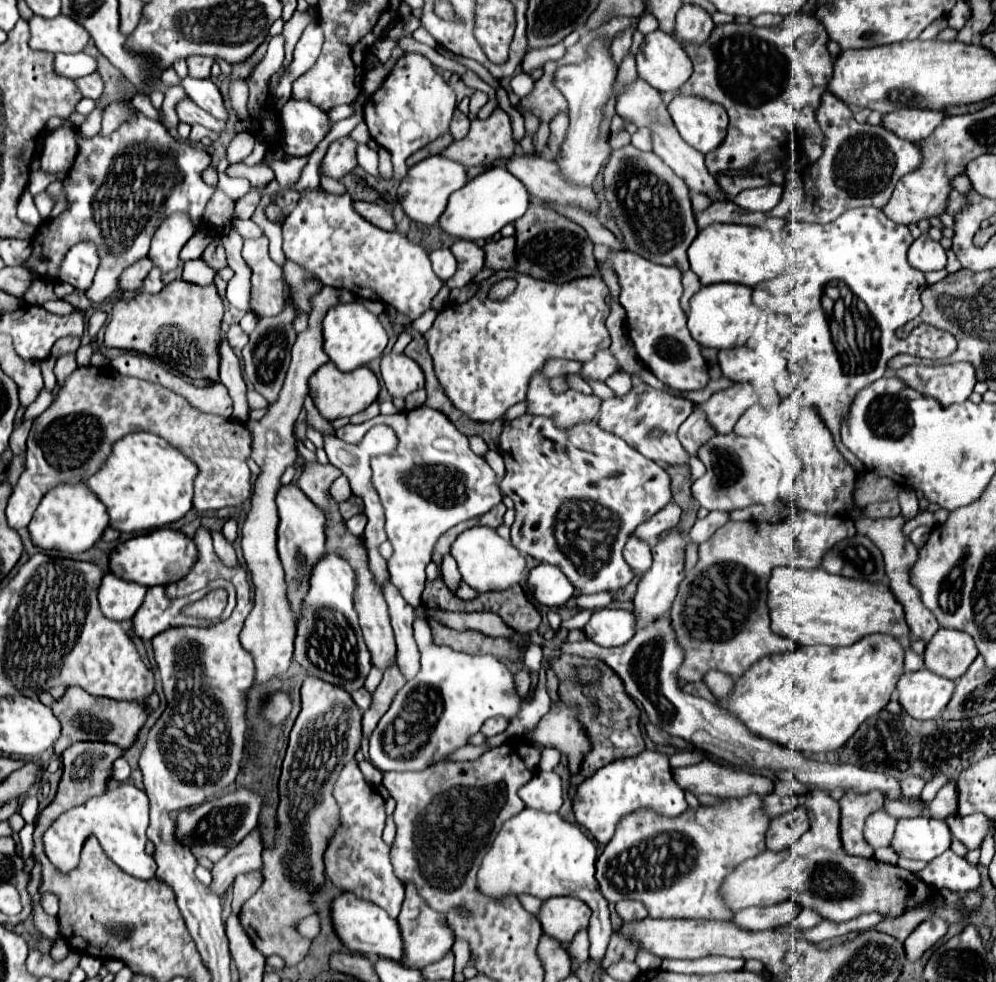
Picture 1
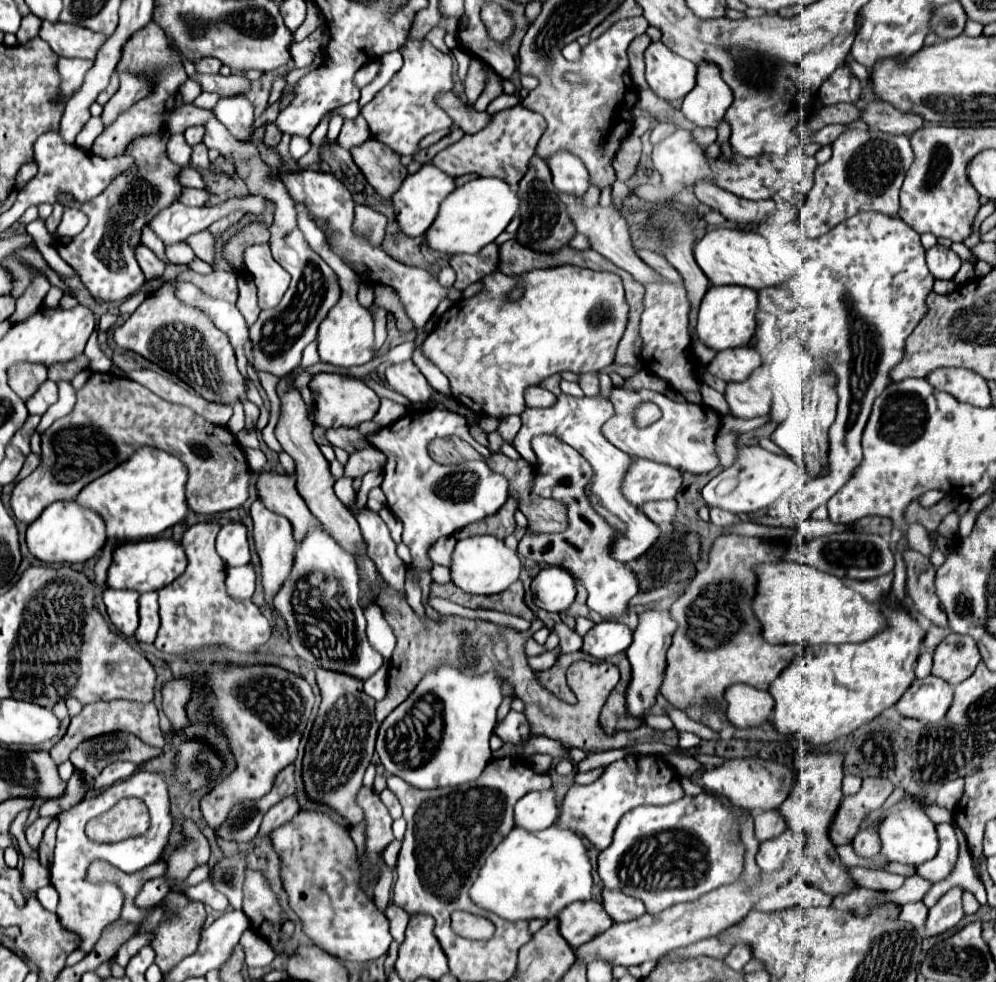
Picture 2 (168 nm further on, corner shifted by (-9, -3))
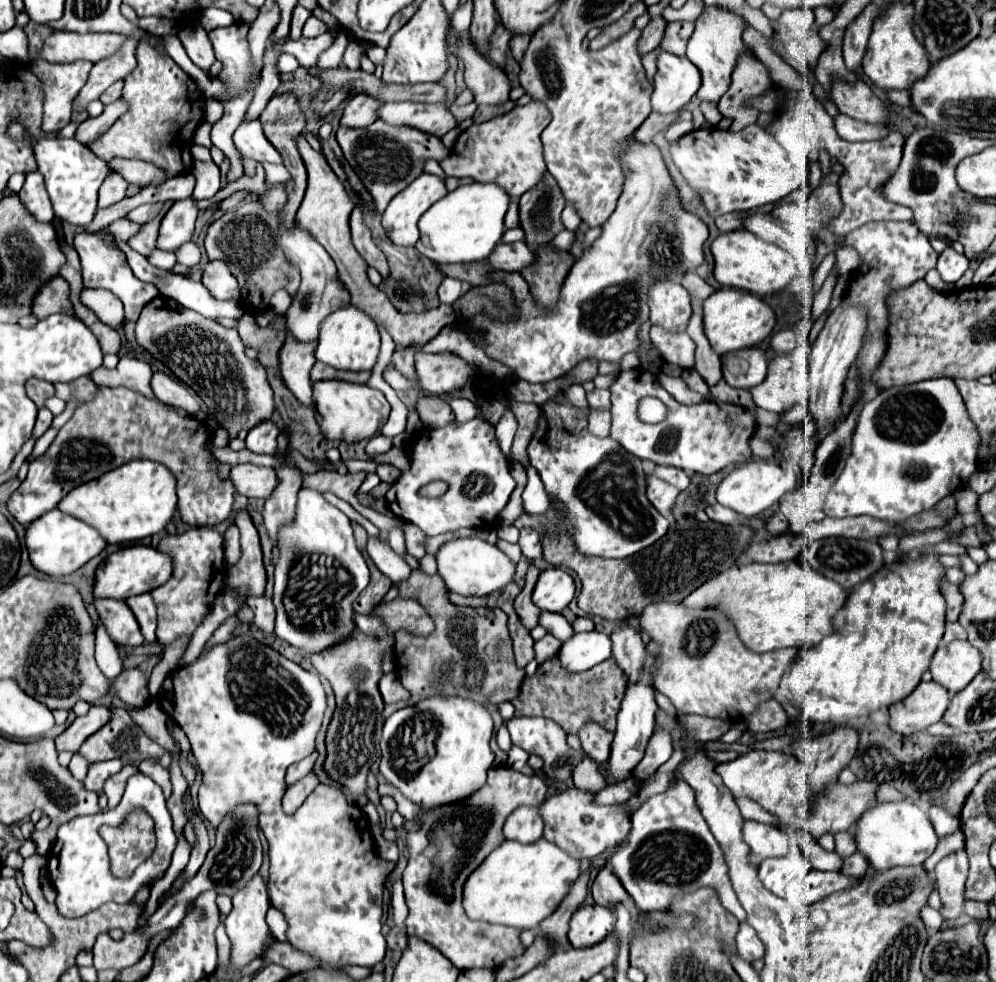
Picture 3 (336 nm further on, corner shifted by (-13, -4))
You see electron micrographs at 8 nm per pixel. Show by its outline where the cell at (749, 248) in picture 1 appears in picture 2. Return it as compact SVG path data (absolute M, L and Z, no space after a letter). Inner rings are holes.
M727 227L711 229L703 239L697 241L695 261L709 277L711 285L743 285L759 291L765 287L781 285L791 277L785 265L781 265L771 253L767 239L755 231L745 229L727 229Z

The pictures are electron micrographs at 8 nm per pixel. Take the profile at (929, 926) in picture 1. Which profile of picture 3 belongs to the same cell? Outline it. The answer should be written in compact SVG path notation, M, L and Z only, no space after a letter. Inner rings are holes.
M957 850L949 856L945 856L935 866L935 878L937 878L937 892L941 896L943 908L941 914L945 920L957 918L963 912L963 884L967 880L969 860L965 850Z

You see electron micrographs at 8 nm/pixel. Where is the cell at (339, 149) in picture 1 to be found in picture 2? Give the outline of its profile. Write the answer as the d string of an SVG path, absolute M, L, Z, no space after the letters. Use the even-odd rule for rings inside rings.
M355 117L351 121L345 121L343 123L343 129L341 129L341 135L339 135L339 145L343 149L353 149L353 147L359 147L363 145L363 141L371 139L371 133L367 129L367 121L363 121L363 117Z

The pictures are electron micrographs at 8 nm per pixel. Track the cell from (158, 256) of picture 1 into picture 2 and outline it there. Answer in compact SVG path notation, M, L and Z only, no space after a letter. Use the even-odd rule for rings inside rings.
M255 195L247 199L229 199L215 207L197 207L197 209L187 207L183 203L175 203L171 205L171 209L159 213L159 217L155 217L155 221L151 221L149 227L157 233L157 237L165 245L175 245L175 243L183 243L189 235L209 229L211 223L215 223L227 213L245 211L245 213L259 215L265 211L265 205L267 199L265 197L257 199Z

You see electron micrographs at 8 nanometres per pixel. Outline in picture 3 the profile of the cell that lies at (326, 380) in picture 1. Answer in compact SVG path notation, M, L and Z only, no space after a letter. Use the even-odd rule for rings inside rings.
M345 380L313 382L313 406L323 436L343 442L361 442L373 438L383 428L391 412L389 402L379 390L373 390L367 384L355 384Z

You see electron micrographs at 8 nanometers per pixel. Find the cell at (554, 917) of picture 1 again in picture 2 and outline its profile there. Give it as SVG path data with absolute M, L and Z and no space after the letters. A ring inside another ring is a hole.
M575 901L559 913L557 921L559 933L573 949L581 947L583 943L589 943L613 925L611 917L597 901Z

